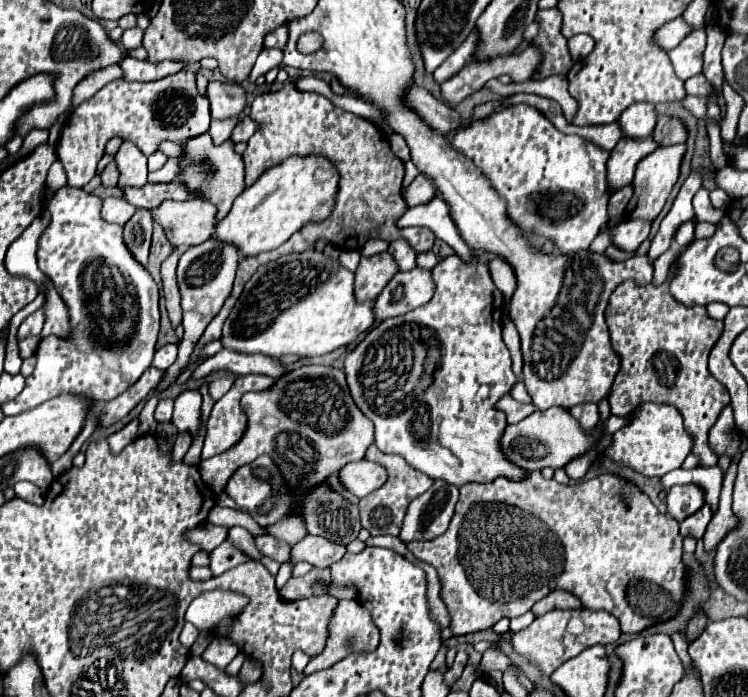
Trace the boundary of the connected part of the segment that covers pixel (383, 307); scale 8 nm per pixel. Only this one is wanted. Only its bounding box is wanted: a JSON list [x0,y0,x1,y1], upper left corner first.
[373,268,433,322]

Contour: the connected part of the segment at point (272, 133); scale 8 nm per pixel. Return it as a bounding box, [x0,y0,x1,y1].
[187,82,435,368]

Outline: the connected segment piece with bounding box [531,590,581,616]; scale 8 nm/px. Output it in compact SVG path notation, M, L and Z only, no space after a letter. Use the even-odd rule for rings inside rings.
M553 590L545 598L535 602L531 612L535 616L543 616L543 614L547 614L551 610L557 610L557 608L561 608L561 610L573 610L573 608L579 608L579 606L581 606L581 602L577 602L577 598L573 598L573 594L563 592L563 590Z

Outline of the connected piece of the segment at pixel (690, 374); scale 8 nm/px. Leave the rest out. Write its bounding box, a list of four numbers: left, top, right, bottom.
[605,282,729,468]

